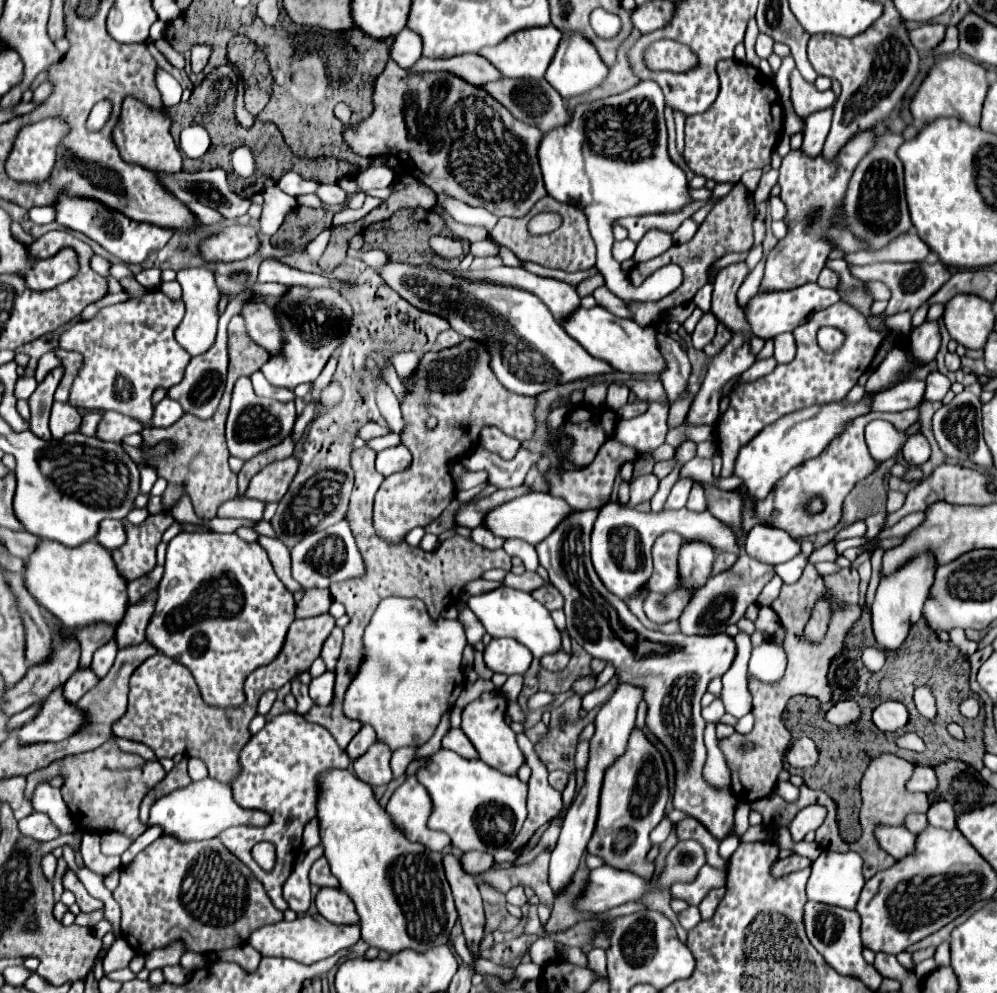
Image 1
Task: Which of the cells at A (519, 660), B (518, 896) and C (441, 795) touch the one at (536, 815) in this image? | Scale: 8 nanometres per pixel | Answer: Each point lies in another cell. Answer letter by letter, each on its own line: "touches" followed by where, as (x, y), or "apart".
A: apart
B: apart
C: touches (526, 815)

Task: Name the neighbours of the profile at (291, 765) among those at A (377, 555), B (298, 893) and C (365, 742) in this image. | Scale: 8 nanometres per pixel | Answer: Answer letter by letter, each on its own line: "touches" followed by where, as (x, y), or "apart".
A: touches (327, 731)
B: touches (283, 886)
C: touches (347, 755)

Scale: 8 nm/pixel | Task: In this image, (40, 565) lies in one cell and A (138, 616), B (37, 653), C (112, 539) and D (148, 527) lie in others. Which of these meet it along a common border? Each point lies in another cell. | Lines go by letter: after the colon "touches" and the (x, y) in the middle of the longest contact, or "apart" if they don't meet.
A: touches (123, 617)
B: touches (31, 594)
C: touches (101, 545)
D: touches (116, 567)

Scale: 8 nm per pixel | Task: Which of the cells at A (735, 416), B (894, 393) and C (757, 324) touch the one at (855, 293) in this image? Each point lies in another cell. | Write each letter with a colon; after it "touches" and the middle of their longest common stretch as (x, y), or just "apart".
A: touches (854, 308)
B: apart
C: touches (838, 294)

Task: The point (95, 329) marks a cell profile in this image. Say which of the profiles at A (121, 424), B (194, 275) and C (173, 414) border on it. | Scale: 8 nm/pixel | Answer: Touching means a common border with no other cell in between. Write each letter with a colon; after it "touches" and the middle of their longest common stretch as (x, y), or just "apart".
A: touches (125, 415)
B: touches (175, 330)
C: touches (152, 415)

